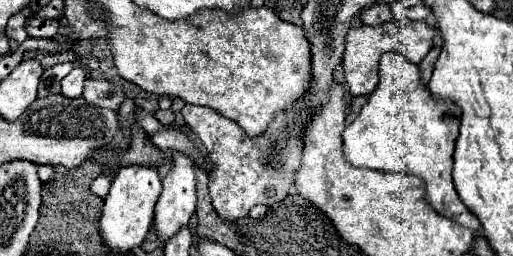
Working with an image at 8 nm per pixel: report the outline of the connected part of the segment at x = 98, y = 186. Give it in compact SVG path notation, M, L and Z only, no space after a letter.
M102 173L96 181L92 181L92 193L104 199L104 197L106 197L106 193L108 193L108 189L110 189L110 181L112 181L112 175Z

